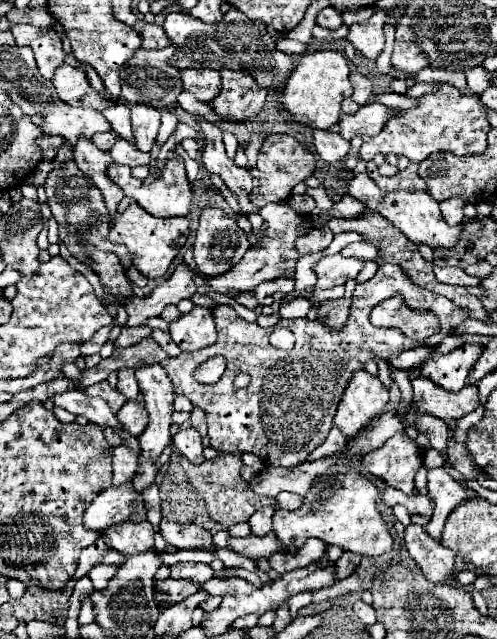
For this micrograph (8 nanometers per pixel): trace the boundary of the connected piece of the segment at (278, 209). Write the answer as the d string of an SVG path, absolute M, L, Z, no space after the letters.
M269 203L263 209L259 209L259 213L265 221L265 231L261 233L257 245L249 247L245 257L231 271L227 271L225 275L219 275L217 279L209 279L209 285L215 293L225 293L227 289L251 291L265 281L273 281L279 277L285 277L285 279L295 277L295 263L301 257L299 251L295 249L295 239L301 235L307 235L313 229L313 227L303 227L309 217L299 215L289 205L281 205L281 203Z

